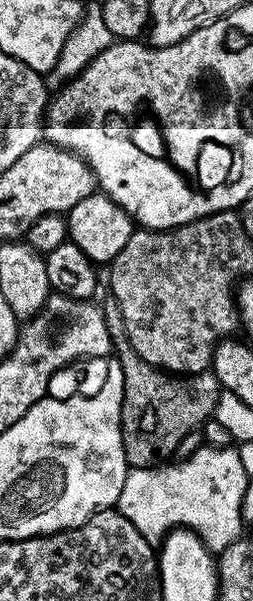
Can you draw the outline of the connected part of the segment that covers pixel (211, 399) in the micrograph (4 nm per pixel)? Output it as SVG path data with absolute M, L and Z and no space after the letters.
M126 342L117 348L117 363L123 375L121 402L121 438L128 465L134 468L153 468L170 461L185 434L202 429L203 423L215 415L221 393L214 371L196 372L184 378L179 374L155 368L141 358Z

